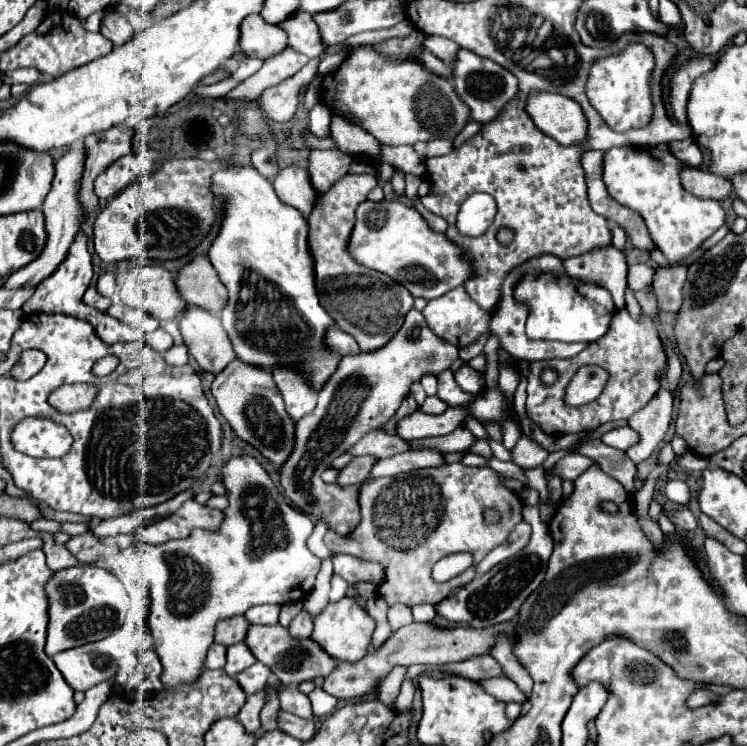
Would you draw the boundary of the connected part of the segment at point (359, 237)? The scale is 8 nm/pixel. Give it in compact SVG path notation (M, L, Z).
M399 201L361 203L349 251L361 265L389 275L399 285L409 289L413 297L427 301L463 285L475 273L465 261L465 251L459 245L449 241L445 233L433 231L417 209Z

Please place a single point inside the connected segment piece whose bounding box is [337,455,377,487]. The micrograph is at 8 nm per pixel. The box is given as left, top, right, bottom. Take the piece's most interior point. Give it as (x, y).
(358, 470)

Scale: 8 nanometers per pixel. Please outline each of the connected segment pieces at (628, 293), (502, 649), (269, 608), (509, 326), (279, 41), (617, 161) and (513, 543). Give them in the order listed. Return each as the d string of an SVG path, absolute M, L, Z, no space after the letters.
M627 287L627 289L625 289L625 297L627 297L627 311L629 311L629 315L635 315L637 321L639 321L639 319L641 319L641 305L637 303L633 289Z
M513 621L493 625L493 629L471 629L471 627L441 629L435 623L409 623L409 625L393 631L391 637L381 647L367 653L361 661L355 661L355 663L339 661L337 669L325 679L323 689L337 699L355 699L355 697L361 697L361 695L373 691L373 681L385 679L387 673L395 665L403 665L403 667L409 667L409 665L415 665L415 663L439 665L439 663L467 661L471 657L481 657L481 655L491 653L503 667L505 676L514 681L523 692L529 695L533 688L533 680L513 654L511 644L513 641L515 641L515 623Z
M257 605L245 613L249 623L255 625L275 625L279 617L279 605Z
M503 283L503 299L497 305L495 313L491 313L491 333L499 337L501 347L505 347L515 359L555 359L555 357L573 357L579 351L583 351L583 347L587 347L587 343L561 343L561 341L531 341L525 335L525 321L529 317L529 307L521 301L515 299L515 291L509 291L509 283Z
M249 15L241 25L239 47L247 57L267 61L287 47L287 37L279 25L271 25L259 15Z
M611 147L605 151L603 167L603 181L609 195L645 219L655 245L673 265L683 263L727 221L719 203L699 199L683 189L679 173L689 165L673 157L671 151L661 151L659 147Z
M525 521L519 523L519 525L511 531L509 539L507 539L503 545L495 547L495 549L477 565L477 573L485 573L485 571L489 571L495 563L503 561L505 557L515 555L515 553L529 541L529 535L531 535L531 527L529 527Z

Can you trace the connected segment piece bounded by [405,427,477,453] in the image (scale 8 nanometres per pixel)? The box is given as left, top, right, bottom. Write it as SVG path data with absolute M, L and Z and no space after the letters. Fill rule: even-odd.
M461 427L445 437L431 437L431 439L423 439L423 441L405 441L405 443L409 449L431 447L431 449L437 449L439 453L455 453L455 451L467 453L475 441L477 441L477 437L469 429Z

